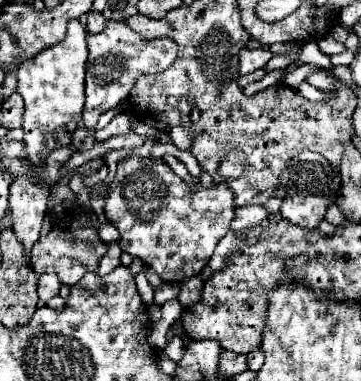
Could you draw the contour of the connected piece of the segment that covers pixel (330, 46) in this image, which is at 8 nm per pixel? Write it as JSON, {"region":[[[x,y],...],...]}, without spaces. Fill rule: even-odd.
{"region":[[[324,36],[324,40],[318,40],[316,42],[320,52],[324,52],[326,56],[332,56],[332,54],[338,54],[338,52],[344,52],[344,44],[336,42],[332,36]]]}

